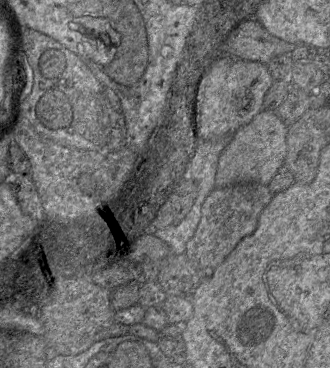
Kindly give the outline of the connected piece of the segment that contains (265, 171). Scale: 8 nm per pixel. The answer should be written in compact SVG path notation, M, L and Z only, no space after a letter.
M262 110L248 124L240 127L220 154L215 175L215 188L240 183L268 186L278 170L284 166L288 127L274 111L270 110Z

